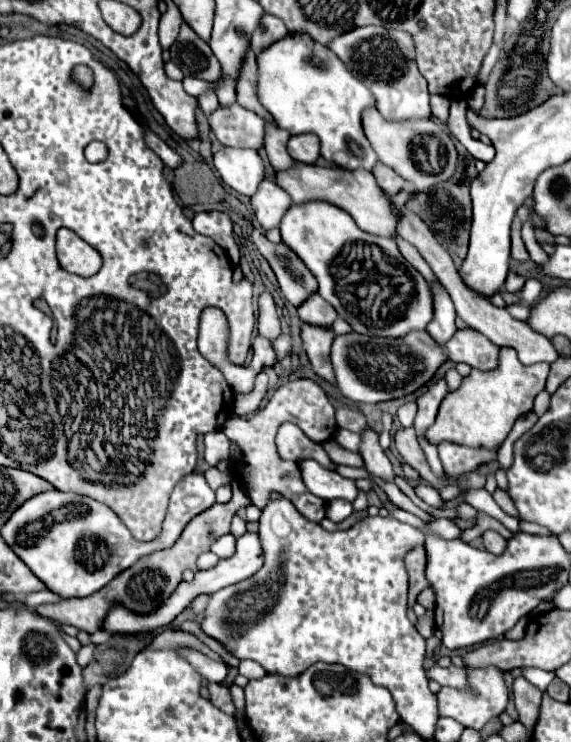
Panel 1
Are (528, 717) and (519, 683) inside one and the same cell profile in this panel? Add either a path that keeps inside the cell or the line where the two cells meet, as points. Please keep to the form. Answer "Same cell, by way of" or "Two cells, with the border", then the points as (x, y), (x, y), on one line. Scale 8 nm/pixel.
Same cell, by way of (521, 700)

